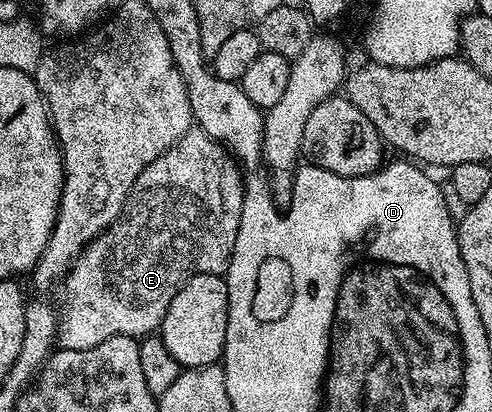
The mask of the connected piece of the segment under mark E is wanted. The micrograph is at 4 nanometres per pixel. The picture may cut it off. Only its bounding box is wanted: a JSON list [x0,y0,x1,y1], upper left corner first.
[58,130,244,350]

